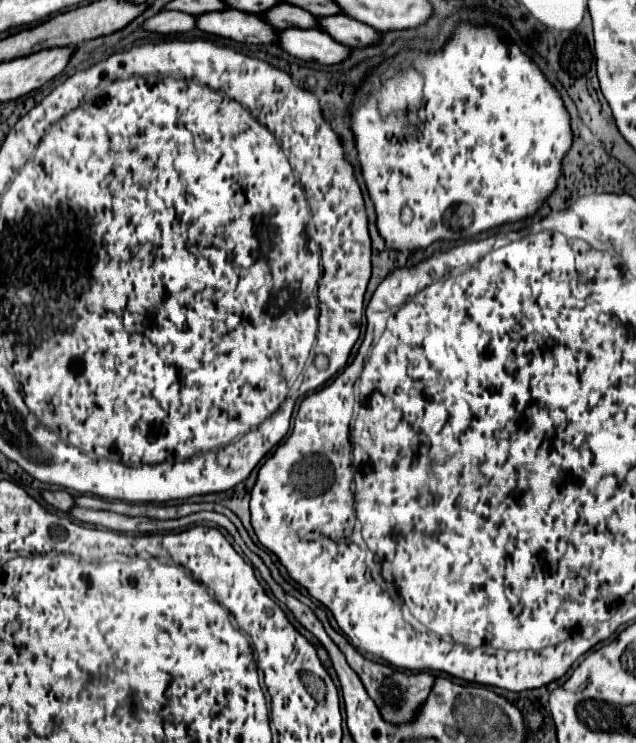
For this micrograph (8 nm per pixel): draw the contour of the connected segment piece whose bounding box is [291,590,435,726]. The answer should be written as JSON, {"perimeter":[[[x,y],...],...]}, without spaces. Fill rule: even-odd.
{"perimeter":[[[293,590],[291,594],[297,596],[303,604],[307,604],[307,606],[315,612],[315,616],[323,622],[323,626],[325,626],[327,634],[331,636],[331,640],[333,640],[333,642],[341,648],[341,652],[347,656],[349,666],[359,674],[359,678],[361,678],[367,694],[369,694],[369,696],[373,698],[373,702],[377,704],[383,720],[389,722],[389,724],[393,724],[393,726],[413,722],[413,720],[417,718],[417,714],[421,712],[421,706],[425,704],[425,700],[427,700],[427,696],[429,696],[429,692],[431,692],[431,688],[433,688],[433,684],[435,684],[435,676],[429,674],[429,672],[417,672],[417,674],[409,674],[409,676],[407,676],[405,672],[397,672],[397,670],[393,670],[391,666],[385,666],[385,664],[379,664],[379,662],[373,662],[373,660],[363,658],[363,656],[347,642],[345,636],[341,636],[339,632],[335,632],[335,630],[331,628],[331,624],[329,624],[329,620],[327,620],[327,612],[325,612],[325,608],[323,608],[317,600],[309,598],[309,596],[307,596],[305,592],[301,592],[301,590]]]}

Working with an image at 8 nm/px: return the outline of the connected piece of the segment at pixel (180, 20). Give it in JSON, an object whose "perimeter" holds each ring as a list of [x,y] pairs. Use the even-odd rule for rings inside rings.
{"perimeter":[[[165,10],[153,18],[149,18],[143,28],[145,30],[153,30],[153,32],[161,32],[161,34],[171,34],[171,32],[189,32],[195,28],[197,16],[187,14],[187,12],[179,12],[179,10]]]}

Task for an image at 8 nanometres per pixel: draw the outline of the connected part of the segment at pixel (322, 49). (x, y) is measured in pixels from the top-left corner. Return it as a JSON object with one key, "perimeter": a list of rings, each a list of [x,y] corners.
{"perimeter":[[[301,28],[283,30],[279,46],[299,60],[317,62],[325,66],[341,64],[351,54],[351,48],[343,46],[341,42],[337,42],[327,32],[321,30],[301,30]]]}

